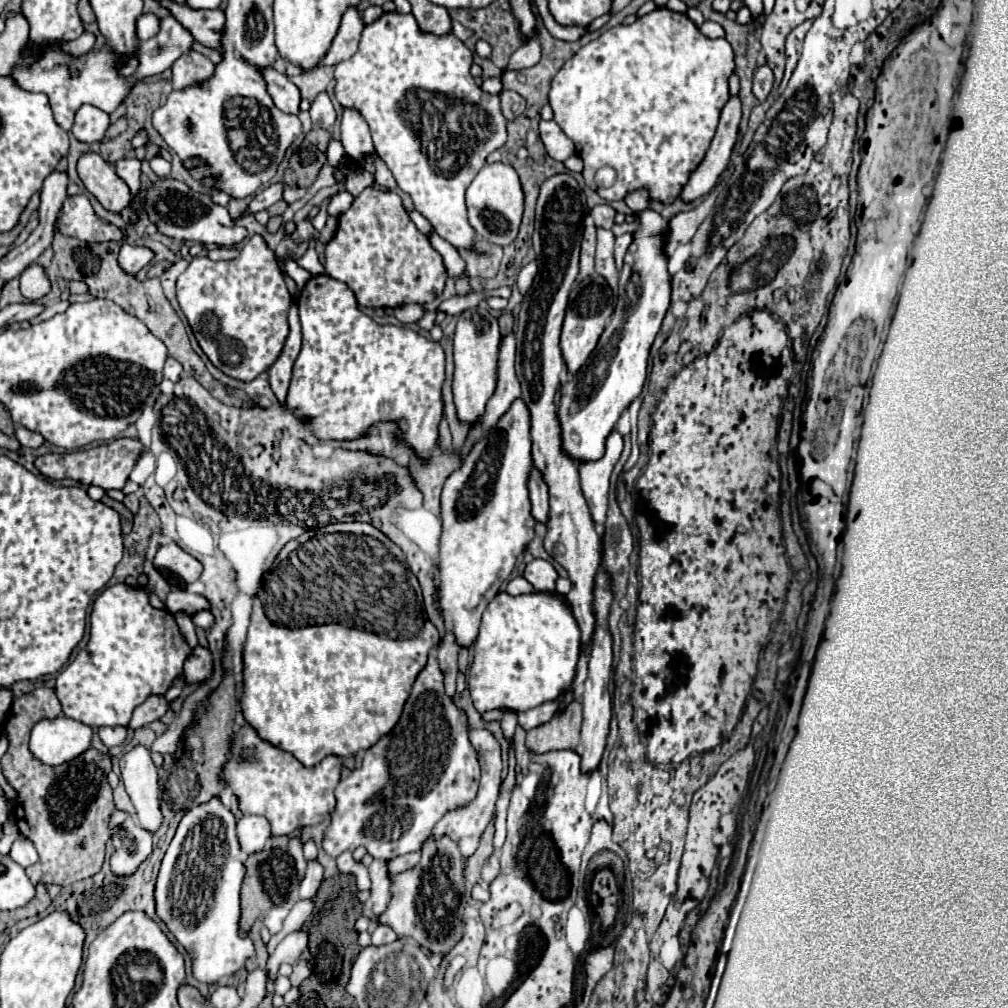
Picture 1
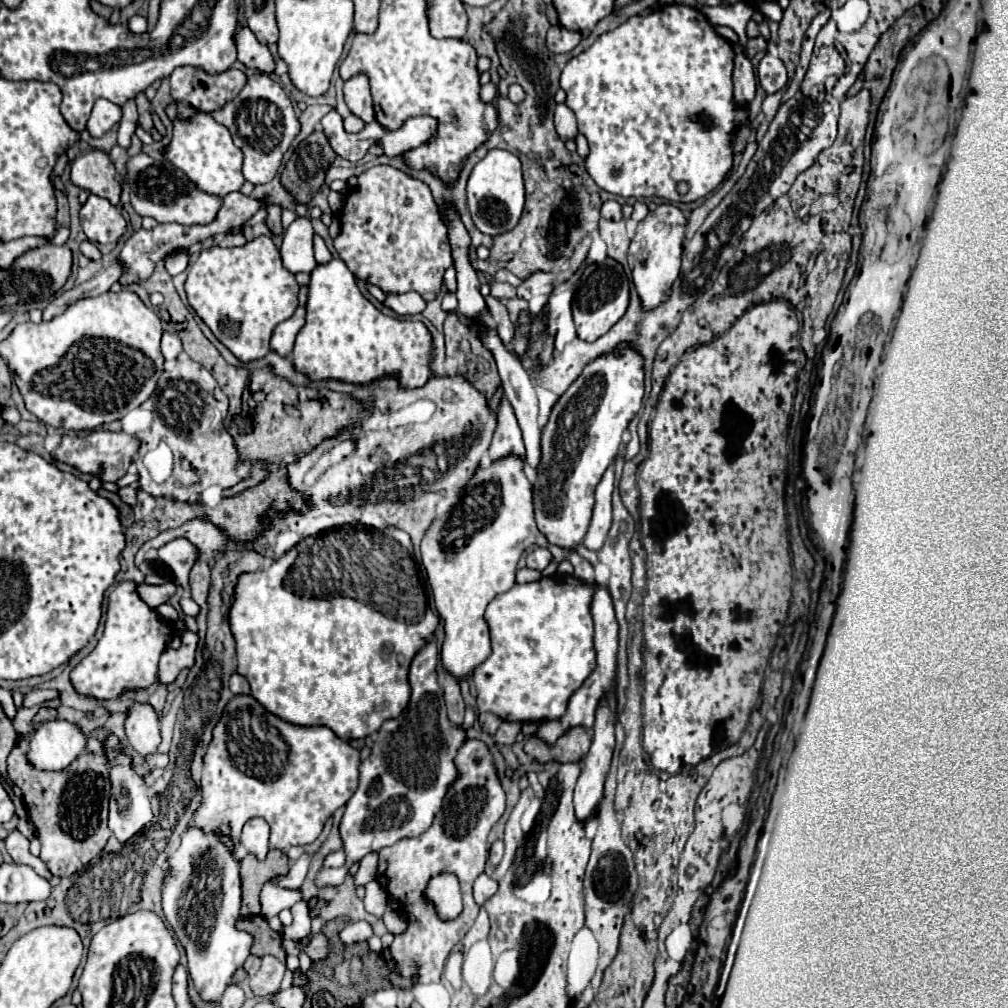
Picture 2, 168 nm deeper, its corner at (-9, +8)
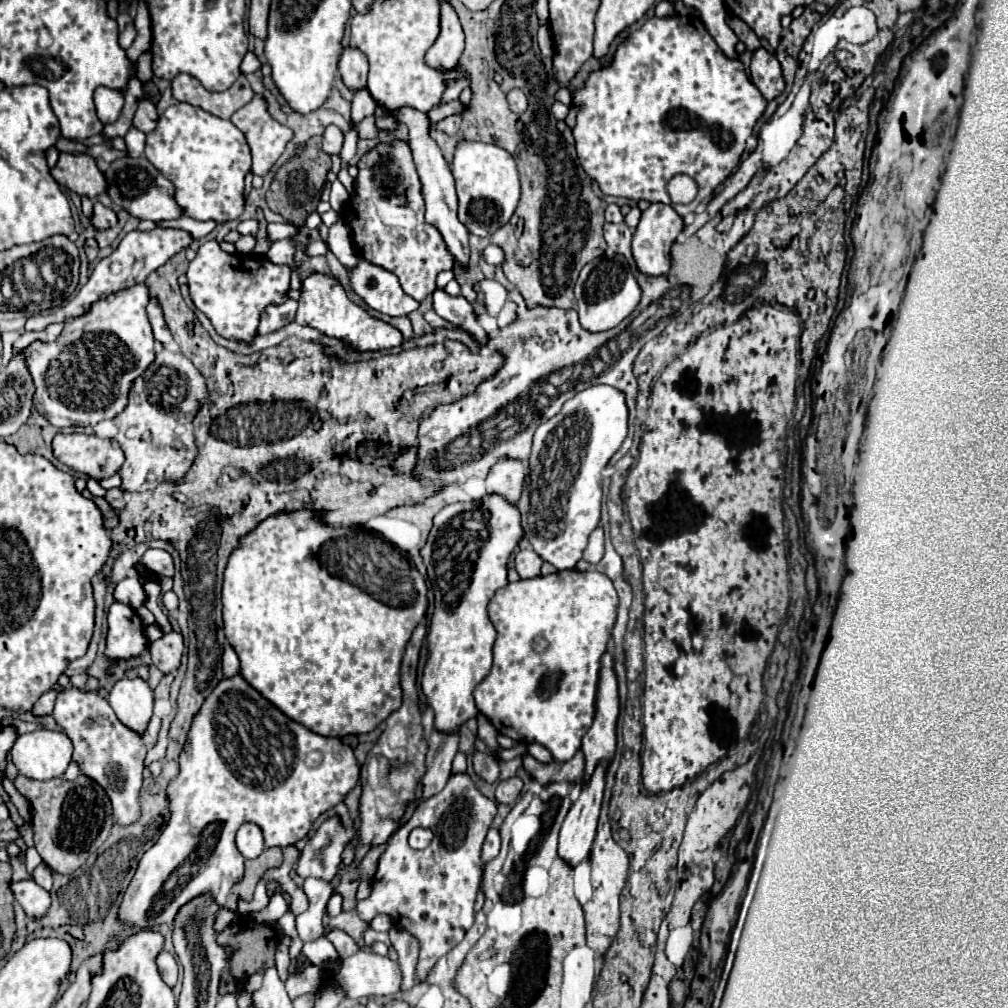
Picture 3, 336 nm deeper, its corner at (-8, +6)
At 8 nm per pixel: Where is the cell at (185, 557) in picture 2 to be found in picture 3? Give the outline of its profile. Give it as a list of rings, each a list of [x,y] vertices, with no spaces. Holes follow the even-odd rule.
[[[148,550],[144,554],[144,564],[146,564],[146,568],[150,568],[160,578],[164,578],[164,576],[172,578],[174,576],[174,558],[166,550]]]

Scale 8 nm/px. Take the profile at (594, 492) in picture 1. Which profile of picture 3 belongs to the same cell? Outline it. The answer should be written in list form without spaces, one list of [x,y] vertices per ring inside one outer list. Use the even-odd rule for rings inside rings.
[[[598,524],[598,528],[588,538],[588,546],[584,550],[584,560],[590,564],[596,564],[596,562],[600,562],[602,556],[604,556],[604,530],[602,530],[602,524]]]

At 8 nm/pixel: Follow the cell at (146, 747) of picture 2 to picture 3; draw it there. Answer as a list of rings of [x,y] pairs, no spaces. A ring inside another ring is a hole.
[[[126,678],[114,684],[108,696],[108,704],[124,726],[128,726],[138,736],[144,736],[152,718],[152,694],[154,692],[140,678]]]

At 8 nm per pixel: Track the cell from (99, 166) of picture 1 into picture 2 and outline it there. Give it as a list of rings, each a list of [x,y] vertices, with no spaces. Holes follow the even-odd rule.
[[[89,150],[71,162],[71,182],[95,196],[109,200],[113,206],[119,204],[121,194],[115,174],[115,166],[109,154],[103,150]]]

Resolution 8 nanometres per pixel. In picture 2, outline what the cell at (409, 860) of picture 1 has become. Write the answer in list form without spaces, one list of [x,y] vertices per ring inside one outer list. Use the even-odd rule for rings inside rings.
[[[467,740],[459,748],[455,764],[459,778],[449,786],[441,812],[437,812],[429,830],[425,830],[421,836],[399,840],[397,844],[381,848],[379,852],[377,882],[389,898],[399,902],[401,912],[407,918],[407,930],[401,936],[395,936],[389,950],[393,960],[397,960],[401,974],[405,978],[417,978],[415,984],[439,982],[451,948],[473,926],[473,920],[479,914],[479,906],[475,904],[471,892],[473,882],[485,870],[489,852],[487,836],[505,810],[505,792],[493,768],[491,754],[483,742]],[[441,872],[455,874],[461,884],[463,912],[455,920],[441,920],[437,916],[437,908],[433,908],[425,896],[427,882]]]

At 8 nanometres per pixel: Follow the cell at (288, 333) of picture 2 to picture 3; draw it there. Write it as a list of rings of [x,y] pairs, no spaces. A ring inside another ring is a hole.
[[[288,300],[280,306],[268,306],[268,310],[264,310],[264,318],[260,318],[258,334],[266,336],[266,334],[272,334],[272,332],[288,326],[294,320],[296,306],[298,306],[296,300]]]

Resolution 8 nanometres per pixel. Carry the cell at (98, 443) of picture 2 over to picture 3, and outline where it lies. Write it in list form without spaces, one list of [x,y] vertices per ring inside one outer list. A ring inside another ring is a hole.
[[[58,434],[52,450],[62,464],[96,480],[114,476],[124,464],[124,452],[112,440],[100,440],[94,434]]]

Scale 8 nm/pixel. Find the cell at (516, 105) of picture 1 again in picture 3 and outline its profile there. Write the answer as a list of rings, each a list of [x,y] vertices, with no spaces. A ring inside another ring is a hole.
[[[514,88],[514,90],[508,92],[508,104],[510,104],[510,108],[514,112],[524,112],[526,106],[528,106],[528,100],[526,100],[526,96],[524,96],[522,90],[516,90]]]

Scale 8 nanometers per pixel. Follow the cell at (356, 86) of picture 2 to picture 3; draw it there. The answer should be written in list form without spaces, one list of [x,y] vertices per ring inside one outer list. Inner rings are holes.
[[[344,48],[340,62],[338,62],[338,70],[340,76],[344,80],[344,84],[356,92],[360,88],[366,88],[368,82],[368,60],[364,58],[364,54],[360,50],[354,48]]]

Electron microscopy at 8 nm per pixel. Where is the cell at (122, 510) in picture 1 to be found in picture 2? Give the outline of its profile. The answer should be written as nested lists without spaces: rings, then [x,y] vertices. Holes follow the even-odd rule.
[[[99,488],[97,494],[103,496],[103,498],[107,498],[107,500],[119,510],[119,520],[121,520],[121,526],[123,526],[123,528],[127,528],[129,524],[133,524],[133,508],[131,508],[129,504],[125,504],[115,492],[107,492],[107,490]]]

